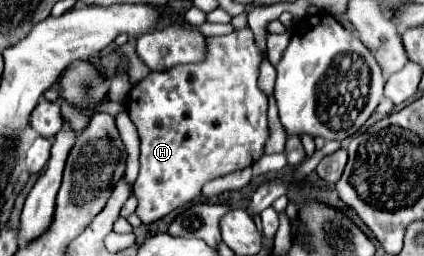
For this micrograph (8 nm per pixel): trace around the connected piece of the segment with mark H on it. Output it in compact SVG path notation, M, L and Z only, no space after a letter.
M248 27L224 37L208 37L208 57L196 65L178 65L168 71L150 73L130 91L128 113L140 133L140 173L134 183L134 195L138 197L136 215L142 223L154 223L200 195L200 189L230 171L250 167L264 155L264 143L268 139L266 109L268 99L258 89L258 67L262 53L256 47L254 35Z

